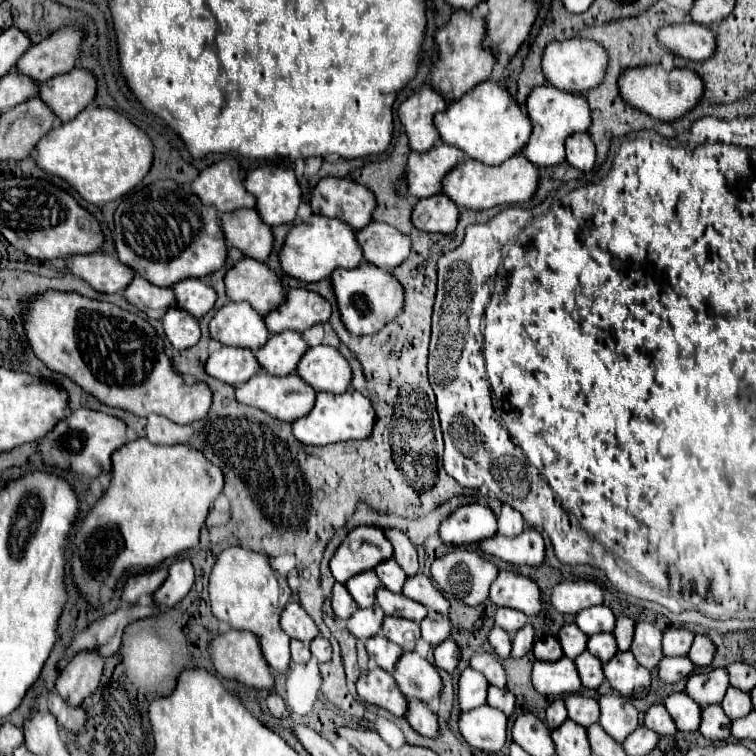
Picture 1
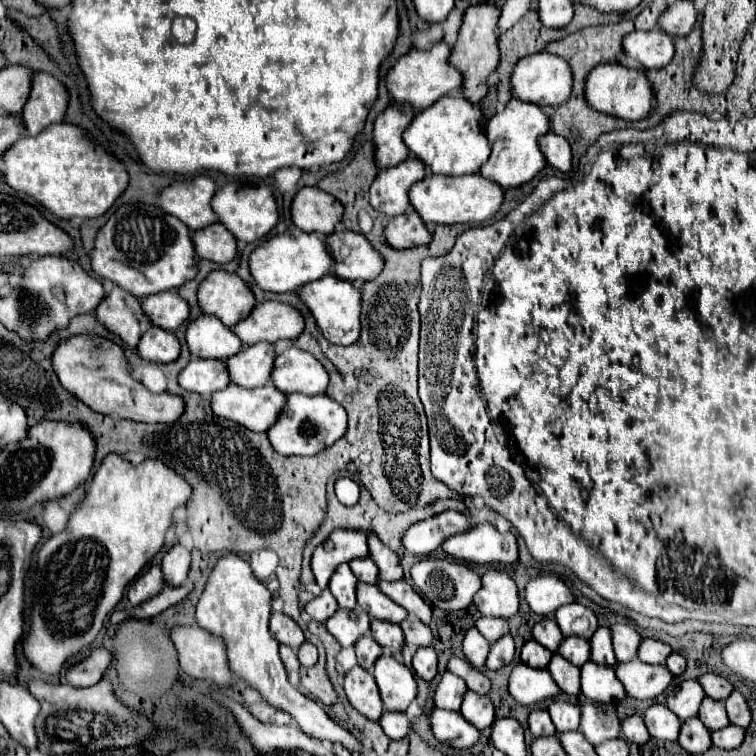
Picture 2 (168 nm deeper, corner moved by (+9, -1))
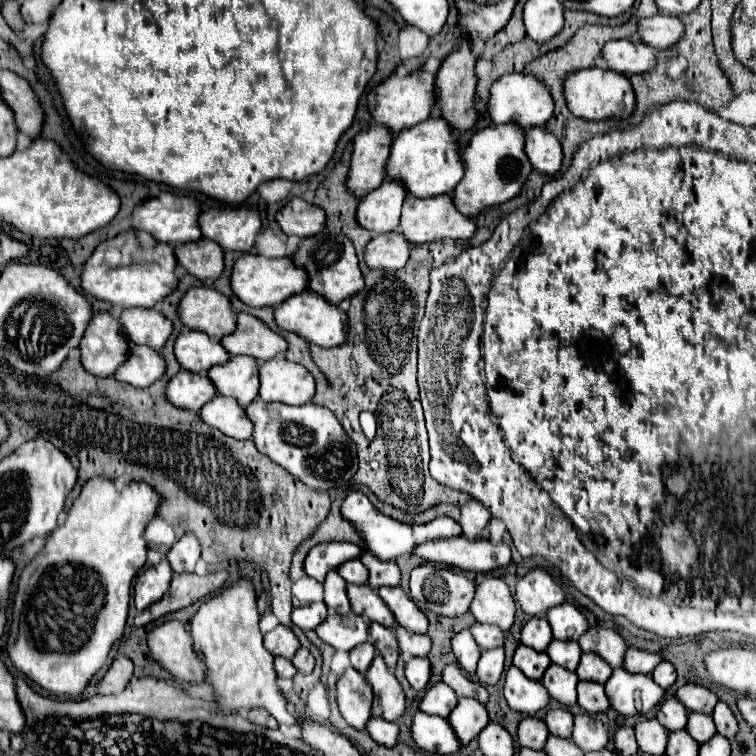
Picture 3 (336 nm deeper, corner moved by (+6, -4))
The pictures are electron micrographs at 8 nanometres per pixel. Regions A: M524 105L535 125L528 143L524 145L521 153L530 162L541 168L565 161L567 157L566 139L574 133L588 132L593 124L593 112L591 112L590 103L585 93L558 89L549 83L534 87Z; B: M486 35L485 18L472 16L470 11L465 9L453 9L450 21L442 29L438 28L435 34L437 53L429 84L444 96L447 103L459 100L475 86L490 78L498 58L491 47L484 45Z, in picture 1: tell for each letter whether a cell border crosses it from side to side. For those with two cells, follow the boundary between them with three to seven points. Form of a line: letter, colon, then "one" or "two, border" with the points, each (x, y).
A: one
B: one

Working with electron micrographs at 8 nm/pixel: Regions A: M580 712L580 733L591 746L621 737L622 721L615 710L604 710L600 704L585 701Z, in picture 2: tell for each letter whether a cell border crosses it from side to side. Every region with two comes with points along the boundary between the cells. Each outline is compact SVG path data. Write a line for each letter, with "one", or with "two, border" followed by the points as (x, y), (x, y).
A: one

